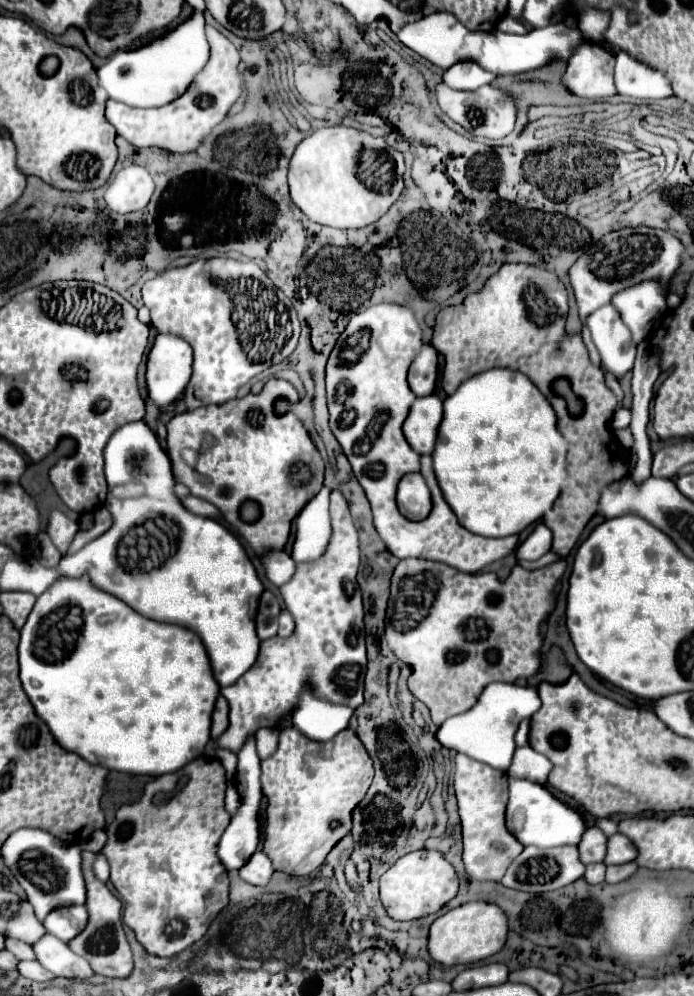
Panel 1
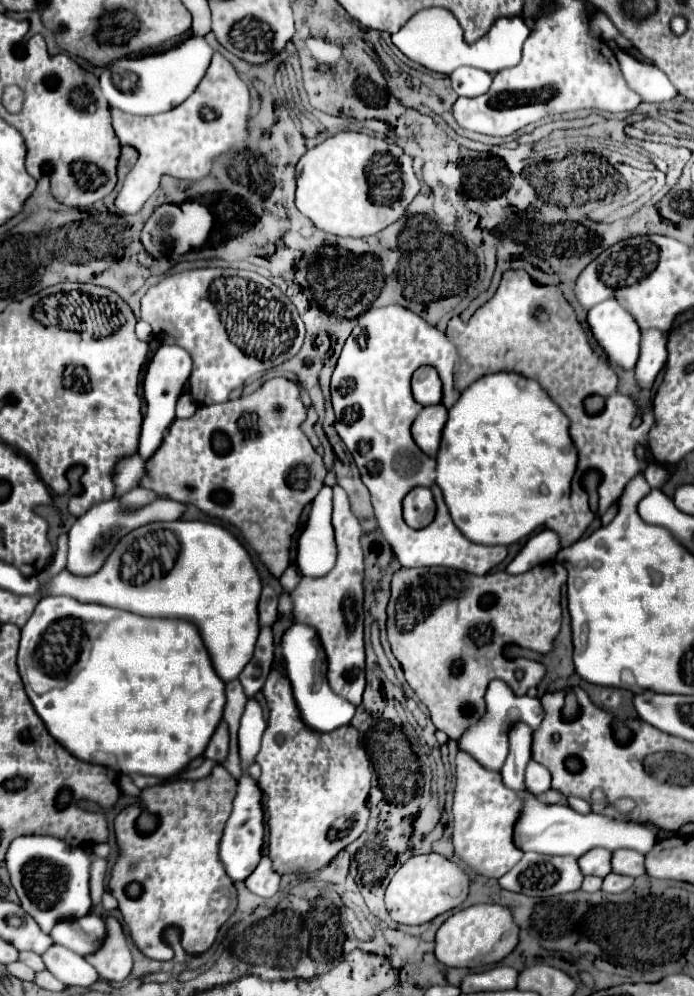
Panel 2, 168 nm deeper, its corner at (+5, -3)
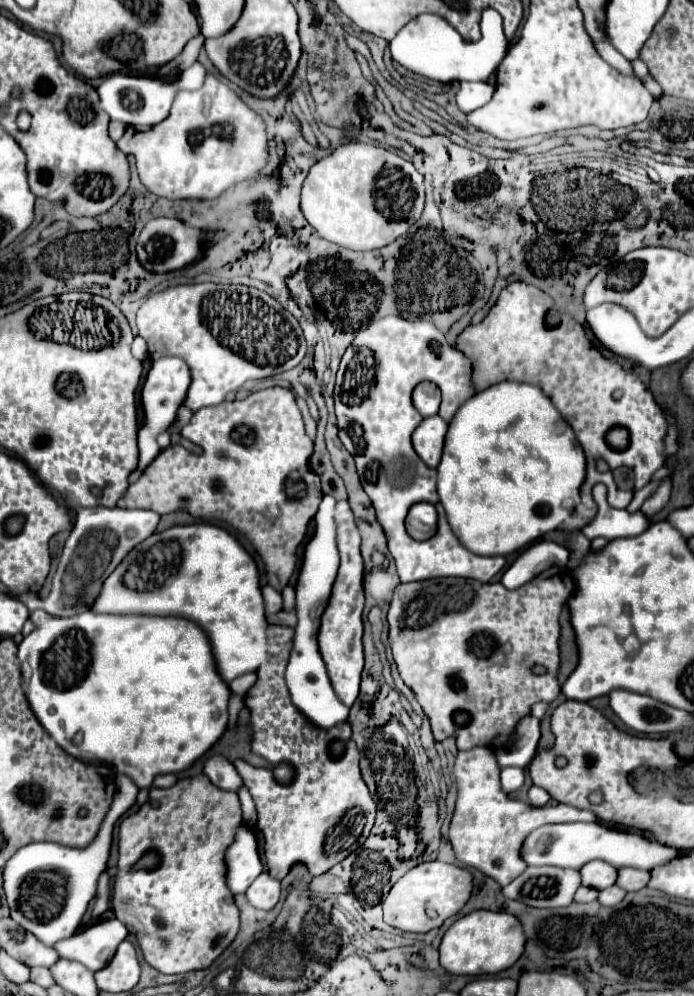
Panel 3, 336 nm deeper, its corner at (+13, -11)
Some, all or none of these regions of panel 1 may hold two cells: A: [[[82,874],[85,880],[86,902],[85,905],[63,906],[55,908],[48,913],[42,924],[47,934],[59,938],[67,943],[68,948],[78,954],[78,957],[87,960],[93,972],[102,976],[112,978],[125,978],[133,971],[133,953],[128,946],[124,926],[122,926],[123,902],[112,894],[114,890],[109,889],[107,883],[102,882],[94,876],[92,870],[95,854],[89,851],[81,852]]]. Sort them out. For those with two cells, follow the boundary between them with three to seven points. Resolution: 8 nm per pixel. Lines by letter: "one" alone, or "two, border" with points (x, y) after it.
A: two, border (85, 905), (85, 925), (66, 942)

